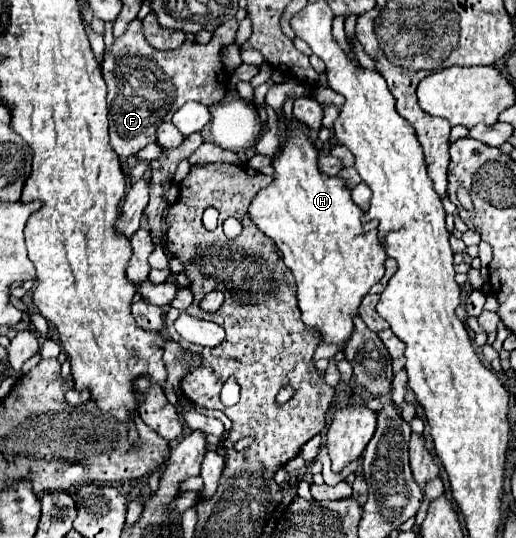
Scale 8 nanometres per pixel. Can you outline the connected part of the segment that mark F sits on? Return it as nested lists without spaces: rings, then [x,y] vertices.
[[[133,20],[127,26],[127,32],[119,36],[111,48],[103,54],[103,78],[107,82],[107,106],[109,106],[109,136],[111,146],[119,158],[129,158],[145,144],[155,142],[155,128],[161,122],[169,122],[171,116],[189,100],[201,104],[217,104],[223,100],[225,90],[229,88],[229,76],[225,74],[223,64],[219,64],[219,48],[223,42],[213,34],[209,44],[185,42],[181,48],[171,52],[159,52],[151,48],[143,36],[143,24]]]

